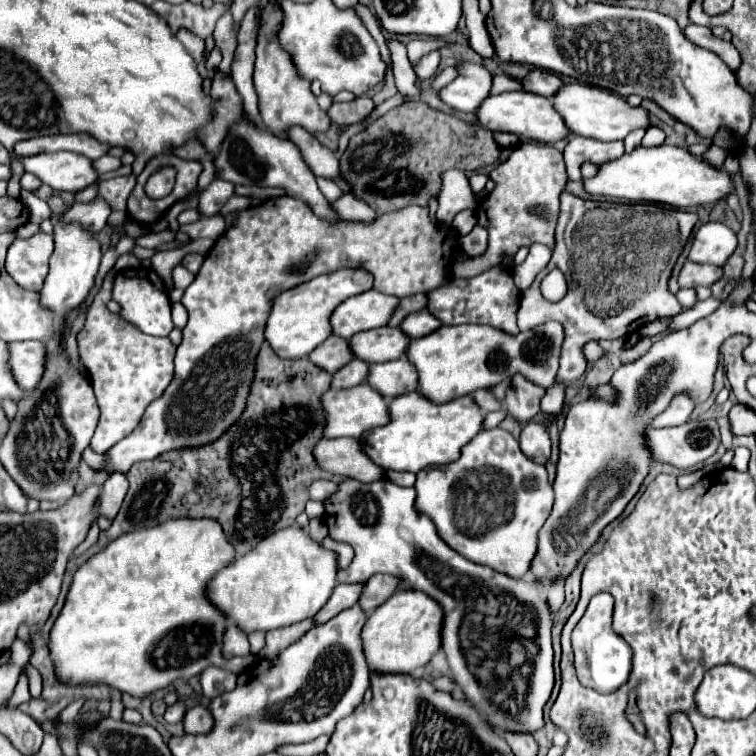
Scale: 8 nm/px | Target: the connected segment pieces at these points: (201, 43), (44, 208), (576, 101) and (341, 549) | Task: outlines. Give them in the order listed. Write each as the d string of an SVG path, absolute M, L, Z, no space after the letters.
M181 28L177 32L177 38L183 42L183 46L189 50L189 54L193 54L195 62L199 62L201 60L201 54L205 50L205 40L203 38L197 38L197 34L193 34L191 30L185 30L185 28Z
M22 189L20 192L20 198L28 209L30 222L40 223L51 217L51 210L47 202L41 200L32 192Z
M563 82L561 90L557 90L557 94L553 96L553 108L561 112L561 118L571 134L581 134L603 142L623 140L635 128L649 128L649 118L645 110L629 106L625 98L611 94L603 88L585 86L579 82Z
M327 536L327 538L323 538L321 546L329 548L329 550L335 550L335 552L339 554L339 566L341 566L341 568L347 568L347 566L351 564L351 560L353 560L353 548L351 548L349 544L337 542L337 540L333 540L331 536Z

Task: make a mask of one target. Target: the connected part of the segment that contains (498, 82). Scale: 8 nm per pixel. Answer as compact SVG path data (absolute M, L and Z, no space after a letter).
M497 74L493 76L493 86L491 86L491 94L499 94L499 92L507 92L507 90L519 90L521 84L519 80L511 78L505 74Z

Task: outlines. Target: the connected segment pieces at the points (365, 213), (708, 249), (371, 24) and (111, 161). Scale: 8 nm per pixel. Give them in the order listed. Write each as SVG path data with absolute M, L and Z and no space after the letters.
M351 192L343 194L337 202L333 202L331 206L337 208L337 212L347 218L347 220L357 220L357 222L373 222L377 218L377 212L367 204L367 202L361 202L361 198L353 198Z
M707 222L695 232L687 260L723 266L725 260L733 254L735 246L737 236L731 228L721 222Z
M360 3L354 6L354 10L357 12L357 14L359 14L359 17L365 24L366 28L369 30L369 33L376 40L379 46L382 60L385 62L387 68L391 68L392 66L391 53L386 46L385 38L381 31L382 28L379 21L377 20L375 15L370 11L369 8L361 5Z
M103 156L103 158L99 158L99 160L93 162L93 168L97 170L99 176L105 174L105 172L109 172L109 170L117 170L119 166L121 166L119 158L111 158L111 156Z

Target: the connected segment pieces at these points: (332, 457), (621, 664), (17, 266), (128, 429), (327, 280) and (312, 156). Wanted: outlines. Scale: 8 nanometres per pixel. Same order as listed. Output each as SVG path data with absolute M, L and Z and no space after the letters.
M321 438L321 442L313 446L313 458L317 458L317 466L321 470L341 478L373 482L385 476L385 470L375 466L359 450L359 440L353 438L337 438L337 440Z
M609 593L595 594L591 598L583 618L579 620L579 624L575 626L575 630L571 634L573 652L575 652L575 670L577 670L579 682L583 686L593 688L603 694L621 688L629 680L629 674L633 668L631 646L625 642L625 638L621 638L617 632L613 632L613 609L614 599Z
M39 232L31 238L15 238L13 244L9 246L5 268L15 278L15 282L19 286L23 286L25 290L41 290L43 280L45 280L47 270L49 270L49 256L51 254L53 254L53 236L51 234Z
M115 270L105 276L101 290L89 308L87 322L77 338L80 359L89 370L89 380L101 408L99 426L91 440L91 448L95 452L107 452L119 440L129 436L139 424L145 408L163 394L173 378L175 346L171 344L171 340L145 338L145 334L129 324L121 324L119 318L115 318L115 314L105 308L105 302L111 300L113 276Z
M337 270L321 274L309 282L303 282L291 290L281 292L271 306L265 324L265 342L279 358L303 358L309 356L327 336L331 336L329 316L331 312L353 294L367 292L373 286L373 278L365 270Z
M291 126L287 132L287 140L293 142L301 156L303 162L309 166L309 170L317 176L317 178L341 178L339 172L339 160L335 156L335 152L327 146L323 146L313 134L309 134L305 128L301 126Z

